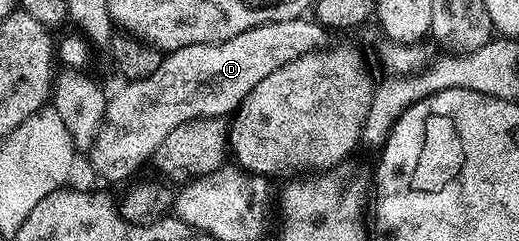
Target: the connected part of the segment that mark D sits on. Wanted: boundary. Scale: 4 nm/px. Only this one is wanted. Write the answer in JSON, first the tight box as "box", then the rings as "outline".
{"box":[88,16,324,181],"outline":[[[300,16],[269,21],[248,31],[240,31],[240,35],[232,35],[232,39],[221,41],[219,45],[189,45],[163,56],[156,71],[138,81],[127,80],[123,89],[107,100],[106,117],[88,150],[95,175],[106,181],[128,180],[145,161],[147,164],[153,158],[156,147],[160,147],[160,143],[164,143],[165,137],[176,131],[180,123],[195,121],[197,117],[225,118],[233,114],[241,106],[248,91],[260,83],[260,79],[268,79],[276,67],[284,67],[284,63],[292,63],[292,59],[319,48],[323,44],[324,35],[323,26],[317,21]]]}

